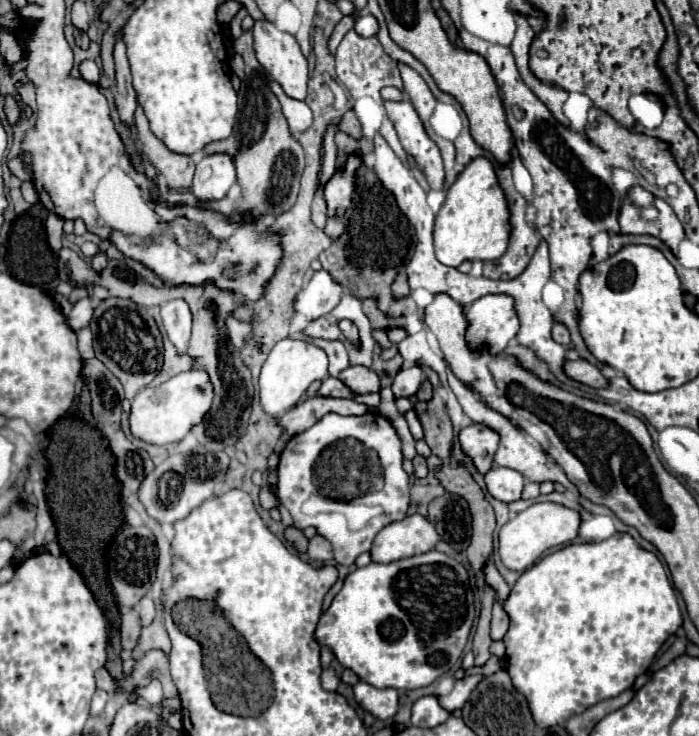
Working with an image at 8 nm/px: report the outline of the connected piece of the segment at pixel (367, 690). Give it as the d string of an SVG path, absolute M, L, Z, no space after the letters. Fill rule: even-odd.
M360 680L354 686L354 698L364 710L372 712L380 720L392 718L398 710L398 690L394 690L394 688L380 690L380 688L374 688L372 684Z

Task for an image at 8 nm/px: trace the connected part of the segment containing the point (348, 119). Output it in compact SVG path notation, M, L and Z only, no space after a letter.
M352 110L344 116L344 122L338 126L338 130L346 132L348 136L352 136L352 138L356 138L356 140L360 140L360 138L362 138L362 128L360 128L360 122L358 122L358 118L356 118L356 114L354 114Z

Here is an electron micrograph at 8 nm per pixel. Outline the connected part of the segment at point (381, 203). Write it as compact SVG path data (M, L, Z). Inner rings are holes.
M362 164L356 170L356 192L352 202L356 210L346 212L346 232L320 254L320 262L342 288L348 288L360 300L376 300L376 294L368 294L368 290L374 290L374 286L390 286L394 282L398 270L410 258L416 244L416 232L398 210L394 196L390 192L386 194L386 188L368 164Z

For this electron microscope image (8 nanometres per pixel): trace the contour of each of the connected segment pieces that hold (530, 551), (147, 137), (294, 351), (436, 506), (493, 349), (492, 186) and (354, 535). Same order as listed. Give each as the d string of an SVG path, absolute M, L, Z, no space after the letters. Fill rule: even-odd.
M542 502L532 504L524 512L516 514L512 520L508 520L502 530L498 532L498 552L500 560L508 570L524 572L528 570L548 548L556 548L562 544L568 544L576 538L580 528L580 514L576 510L570 510L566 506L554 504L554 502Z
M140 106L136 108L136 130L138 130L138 140L142 142L142 150L152 162L152 166L164 176L166 184L174 190L186 192L190 188L192 176L194 176L194 162L190 156L170 152L150 130L148 130L148 120L144 118L144 112Z
M290 338L280 340L272 348L272 352L266 358L262 372L260 372L260 406L262 406L262 410L270 416L280 416L282 412L286 412L298 404L302 394L308 390L308 386L314 380L322 380L322 378L326 378L326 374L328 374L328 358L326 358L324 350L316 348L310 342L302 342L302 340L290 340Z
M444 494L428 504L428 520L434 524L440 538L456 552L464 552L472 536L472 518L464 498Z
M504 294L484 296L466 310L466 344L472 350L488 350L492 356L502 354L516 336L520 322L514 312L512 298Z
M476 158L462 170L462 174L456 178L456 182L448 188L446 200L436 214L436 220L434 220L436 258L444 266L452 266L452 268L458 268L466 260L470 260L470 262L472 260L482 260L482 262L496 260L508 248L508 230L510 230L510 226L508 226L508 204L504 202L504 192L498 186L494 166L486 158Z
M326 414L320 422L316 422L316 426L308 428L304 434L298 434L298 436L290 438L290 442L286 444L286 448L280 454L280 462L278 462L276 470L278 470L278 498L280 498L280 504L286 506L288 512L292 514L294 526L300 528L300 530L304 530L308 526L314 526L316 532L320 536L324 536L332 544L332 548L334 548L334 560L338 564L344 564L344 566L354 564L354 560L362 552L370 550L374 536L384 526L406 518L410 476L402 468L400 438L398 438L394 426L390 424L390 420L384 418L382 414L364 414L364 416ZM310 494L322 494L326 498L344 500L344 502L360 498L360 502L364 502L364 504L374 504L374 502L380 504L384 508L384 512L380 516L376 516L374 520L370 520L370 524L366 528L362 528L358 532L350 532L348 526L346 526L344 516L340 516L340 514L318 514L318 516L304 514L300 508L310 498Z

